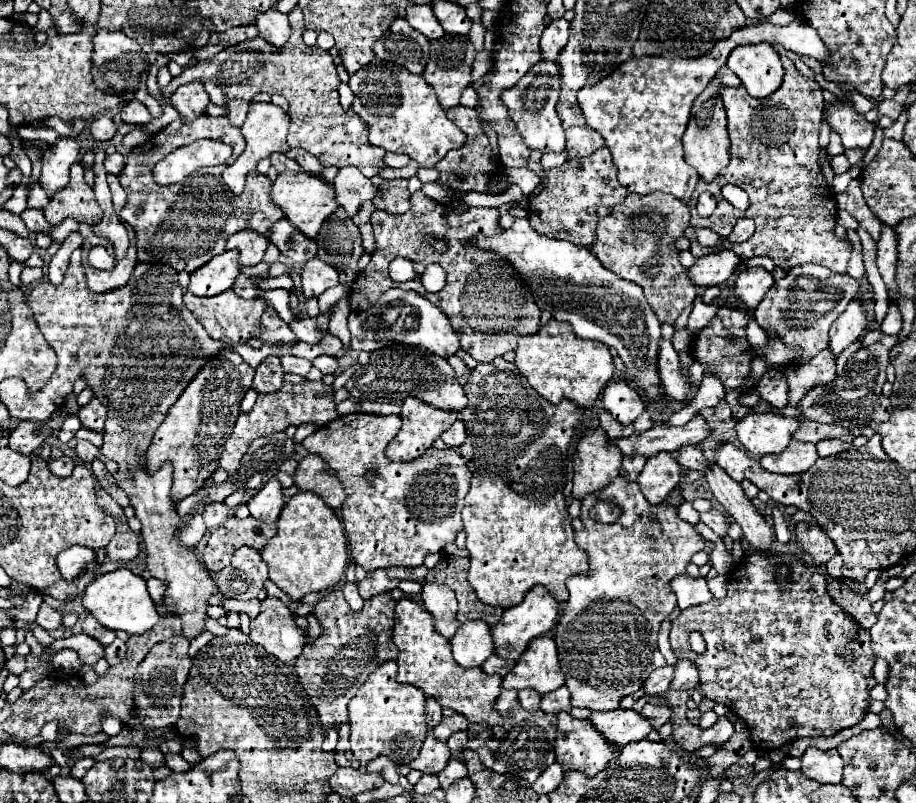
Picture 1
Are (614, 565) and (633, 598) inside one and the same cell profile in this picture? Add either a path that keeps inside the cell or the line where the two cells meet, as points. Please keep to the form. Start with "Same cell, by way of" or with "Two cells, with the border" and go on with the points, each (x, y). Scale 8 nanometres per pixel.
Same cell, by way of (621, 572)

